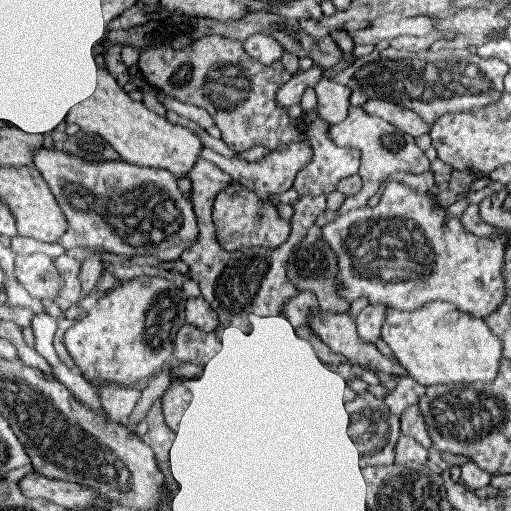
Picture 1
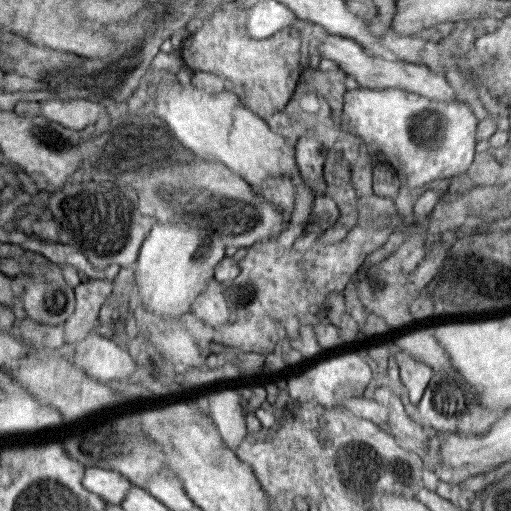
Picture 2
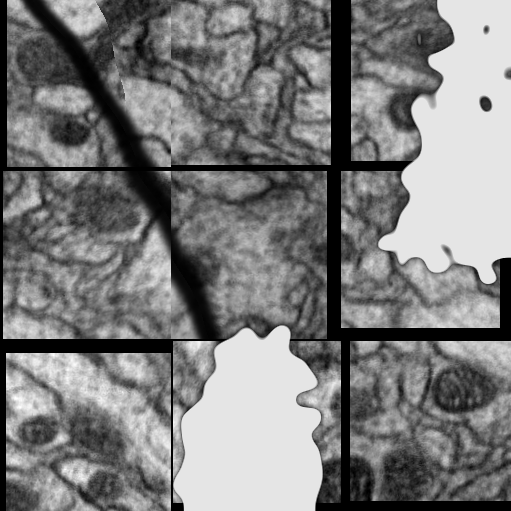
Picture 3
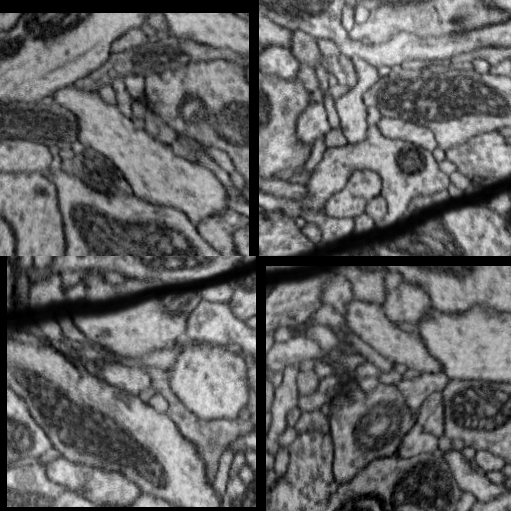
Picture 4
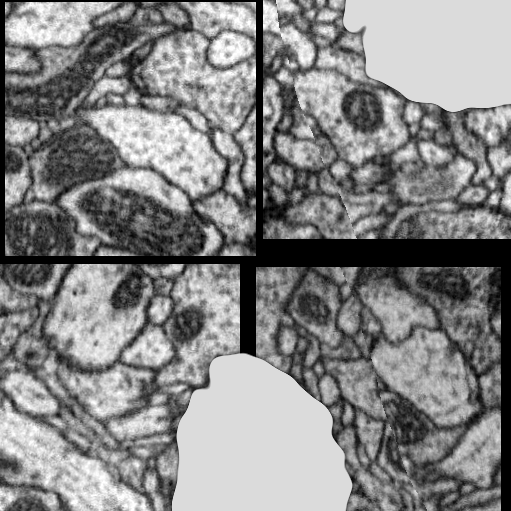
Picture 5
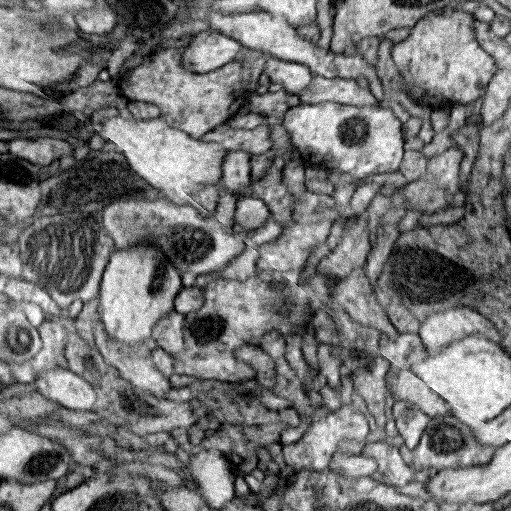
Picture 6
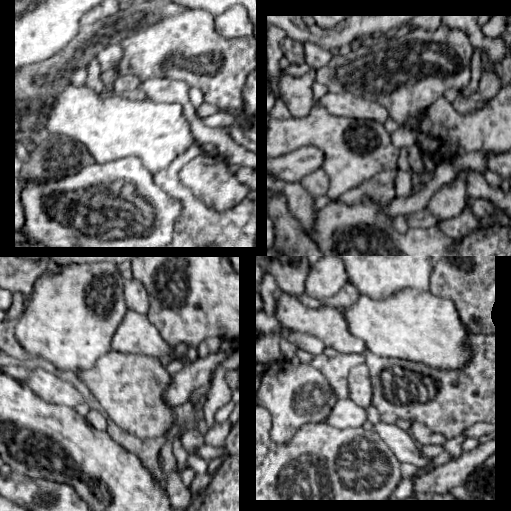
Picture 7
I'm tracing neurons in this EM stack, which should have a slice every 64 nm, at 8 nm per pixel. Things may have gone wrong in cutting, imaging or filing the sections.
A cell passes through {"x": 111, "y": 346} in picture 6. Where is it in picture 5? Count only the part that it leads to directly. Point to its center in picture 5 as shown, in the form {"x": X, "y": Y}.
{"x": 123, "y": 390}

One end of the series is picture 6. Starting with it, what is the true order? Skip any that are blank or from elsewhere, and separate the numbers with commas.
6, 2, 5, 3, 7, 4, 1

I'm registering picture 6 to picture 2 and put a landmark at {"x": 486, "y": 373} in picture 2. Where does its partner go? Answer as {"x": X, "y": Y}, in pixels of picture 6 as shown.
{"x": 456, "y": 395}

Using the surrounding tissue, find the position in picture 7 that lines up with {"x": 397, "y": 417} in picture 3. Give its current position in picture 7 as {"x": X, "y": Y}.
{"x": 347, "y": 411}

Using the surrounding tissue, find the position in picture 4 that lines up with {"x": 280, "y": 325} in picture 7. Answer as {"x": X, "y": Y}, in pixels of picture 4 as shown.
{"x": 358, "y": 337}

